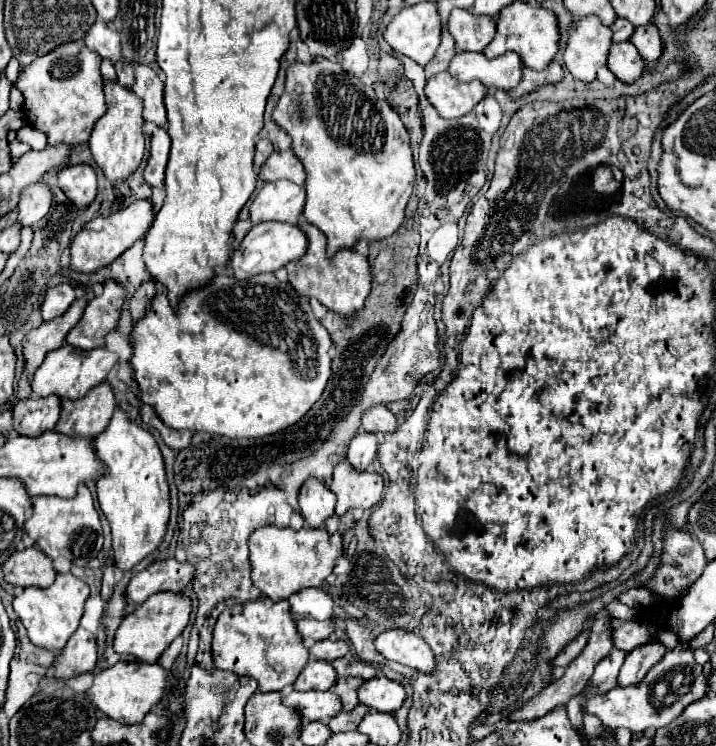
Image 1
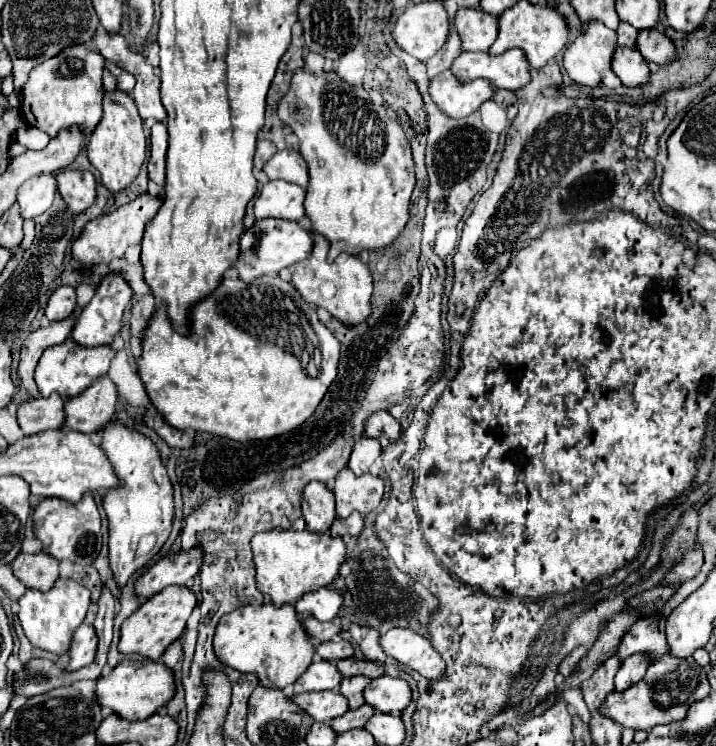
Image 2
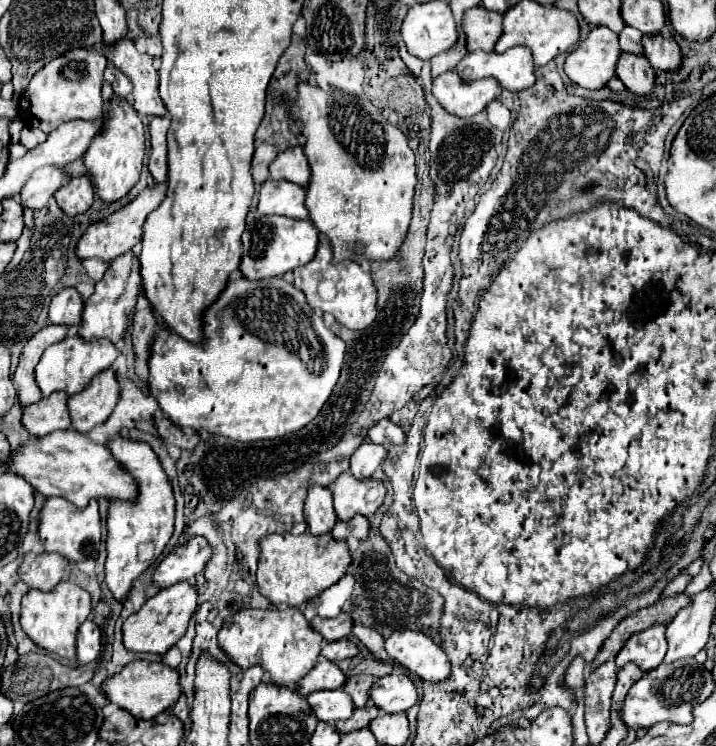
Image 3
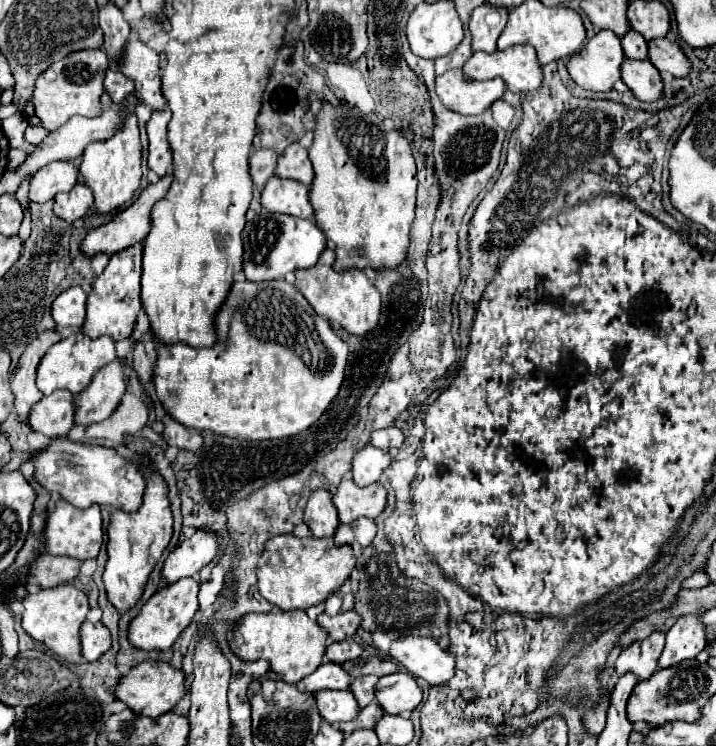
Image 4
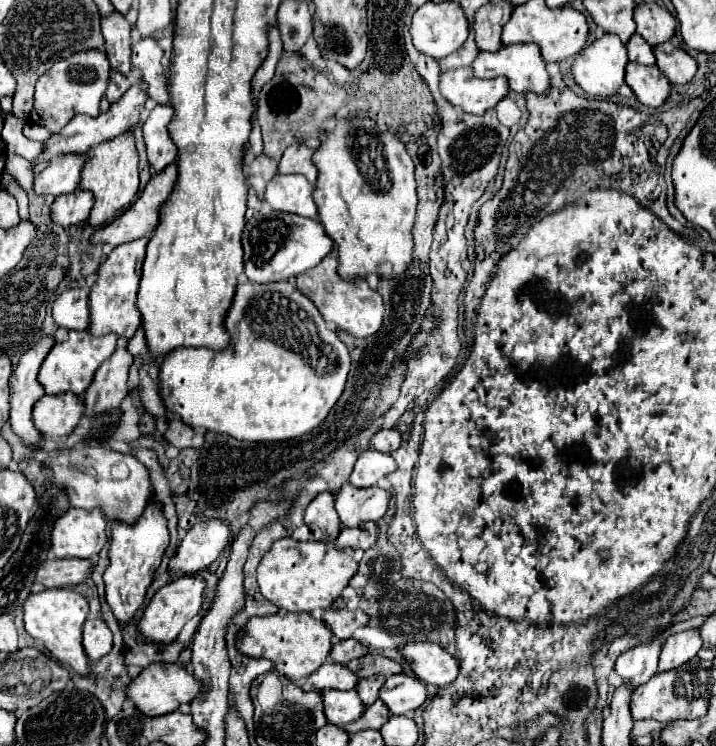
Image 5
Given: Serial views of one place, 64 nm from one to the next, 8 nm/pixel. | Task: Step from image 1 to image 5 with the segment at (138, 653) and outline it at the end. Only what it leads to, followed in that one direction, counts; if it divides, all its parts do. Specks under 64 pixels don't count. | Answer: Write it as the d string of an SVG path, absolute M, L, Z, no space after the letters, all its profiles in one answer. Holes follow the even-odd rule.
M182 576L178 580L168 582L166 586L162 586L154 598L150 600L150 604L144 608L144 614L138 622L138 634L140 638L144 638L146 642L154 642L154 644L170 644L176 640L176 636L180 634L180 630L184 628L184 624L194 618L198 614L198 610L202 608L202 592L206 588L204 578L200 576Z

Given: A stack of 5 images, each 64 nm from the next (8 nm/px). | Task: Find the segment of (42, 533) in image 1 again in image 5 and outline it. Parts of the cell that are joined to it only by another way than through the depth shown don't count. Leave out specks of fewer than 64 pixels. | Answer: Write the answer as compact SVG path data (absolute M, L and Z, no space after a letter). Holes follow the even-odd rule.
M68 508L50 534L56 558L90 558L106 544L106 520L100 510Z

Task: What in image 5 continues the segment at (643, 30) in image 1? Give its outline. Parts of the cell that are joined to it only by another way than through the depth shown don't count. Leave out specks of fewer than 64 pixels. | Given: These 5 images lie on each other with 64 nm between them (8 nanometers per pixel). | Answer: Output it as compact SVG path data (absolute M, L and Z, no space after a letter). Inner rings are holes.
M664 42L660 46L652 48L656 56L656 66L666 74L666 78L672 84L686 84L696 74L698 66L696 60L686 54L680 46L674 46L672 42Z

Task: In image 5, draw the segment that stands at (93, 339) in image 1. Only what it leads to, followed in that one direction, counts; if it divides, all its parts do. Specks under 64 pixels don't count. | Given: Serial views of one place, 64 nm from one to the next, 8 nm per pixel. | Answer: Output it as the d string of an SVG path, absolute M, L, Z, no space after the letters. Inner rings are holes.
M148 238L126 242L114 248L108 260L98 268L98 280L92 286L90 298L88 298L88 310L90 310L88 332L92 332L94 336L104 336L114 332L122 338L132 338L136 328L140 326L140 310L136 306L136 294L138 294L138 282L142 274L146 244L148 244Z

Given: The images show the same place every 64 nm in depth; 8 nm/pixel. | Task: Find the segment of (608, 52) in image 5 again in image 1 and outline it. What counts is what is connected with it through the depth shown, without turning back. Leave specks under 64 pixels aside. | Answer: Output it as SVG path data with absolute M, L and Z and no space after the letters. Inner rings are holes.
M584 16L574 20L568 30L564 66L576 80L596 80L596 70L606 64L606 56L612 44L612 32L596 16Z

